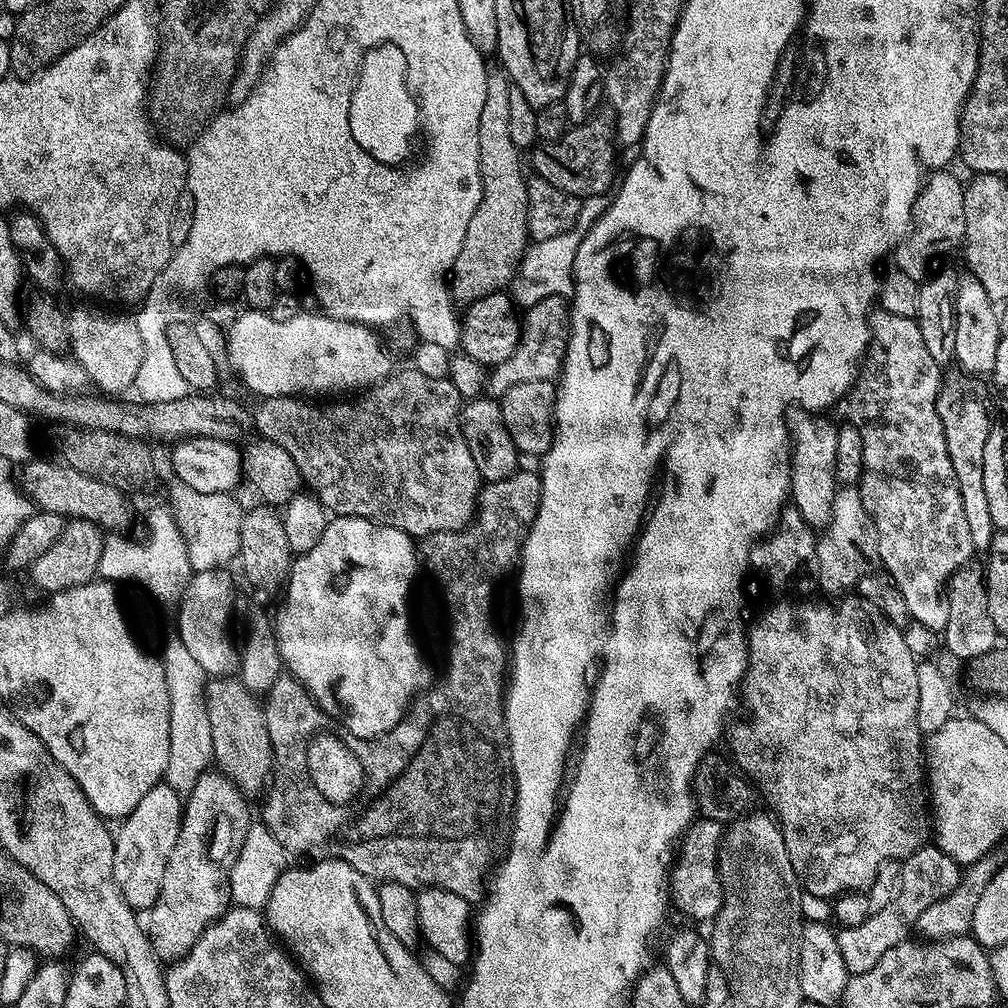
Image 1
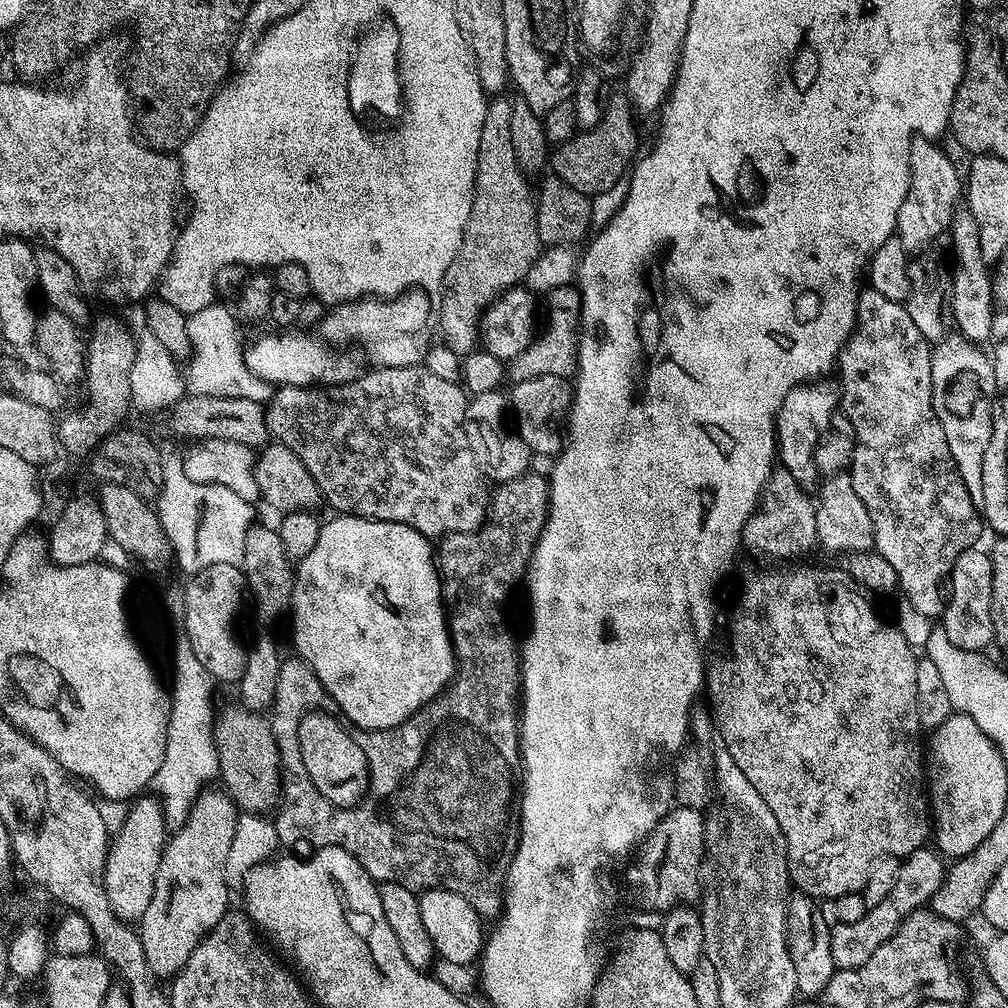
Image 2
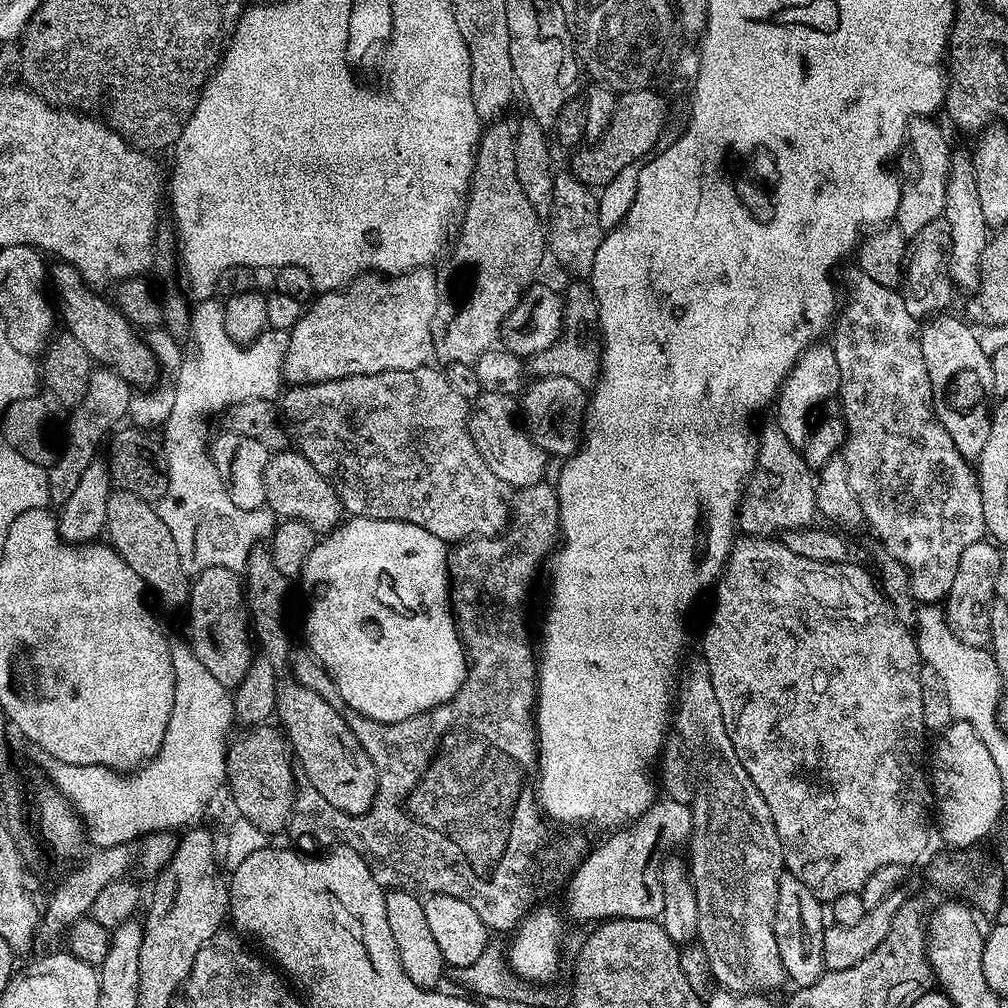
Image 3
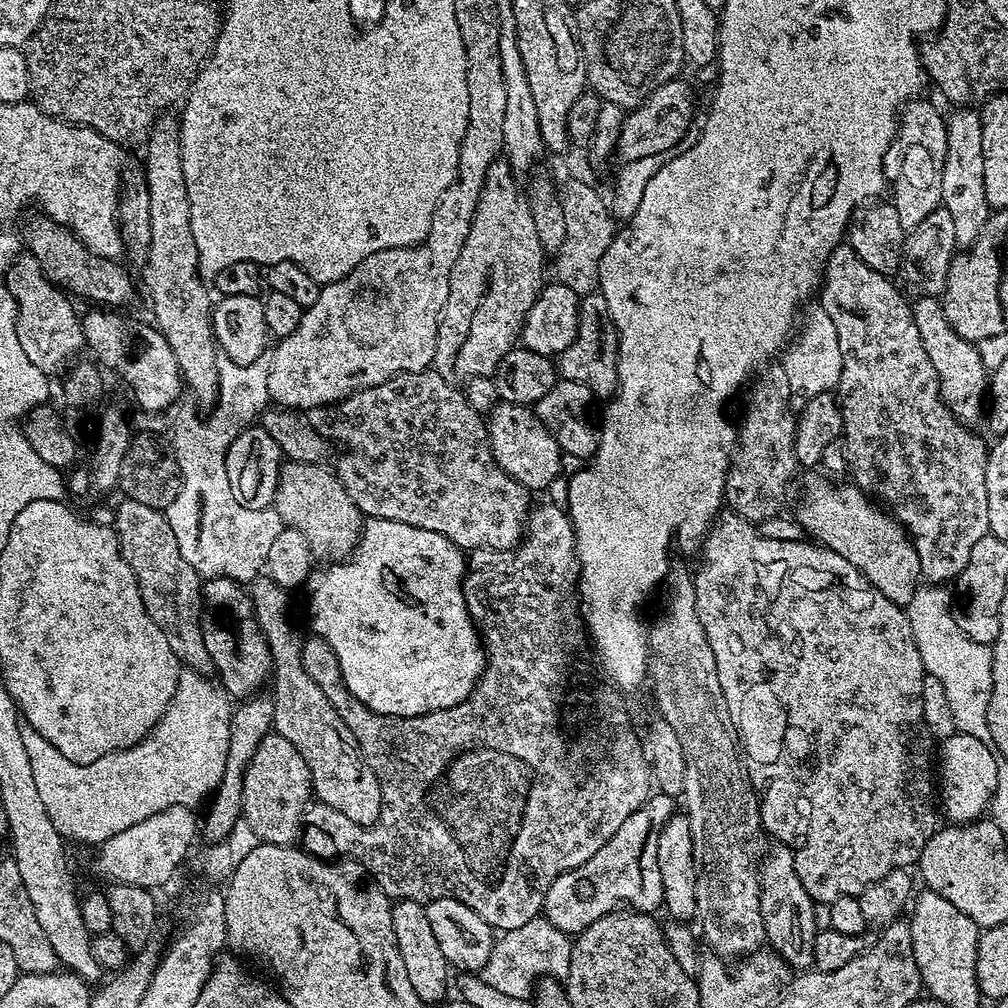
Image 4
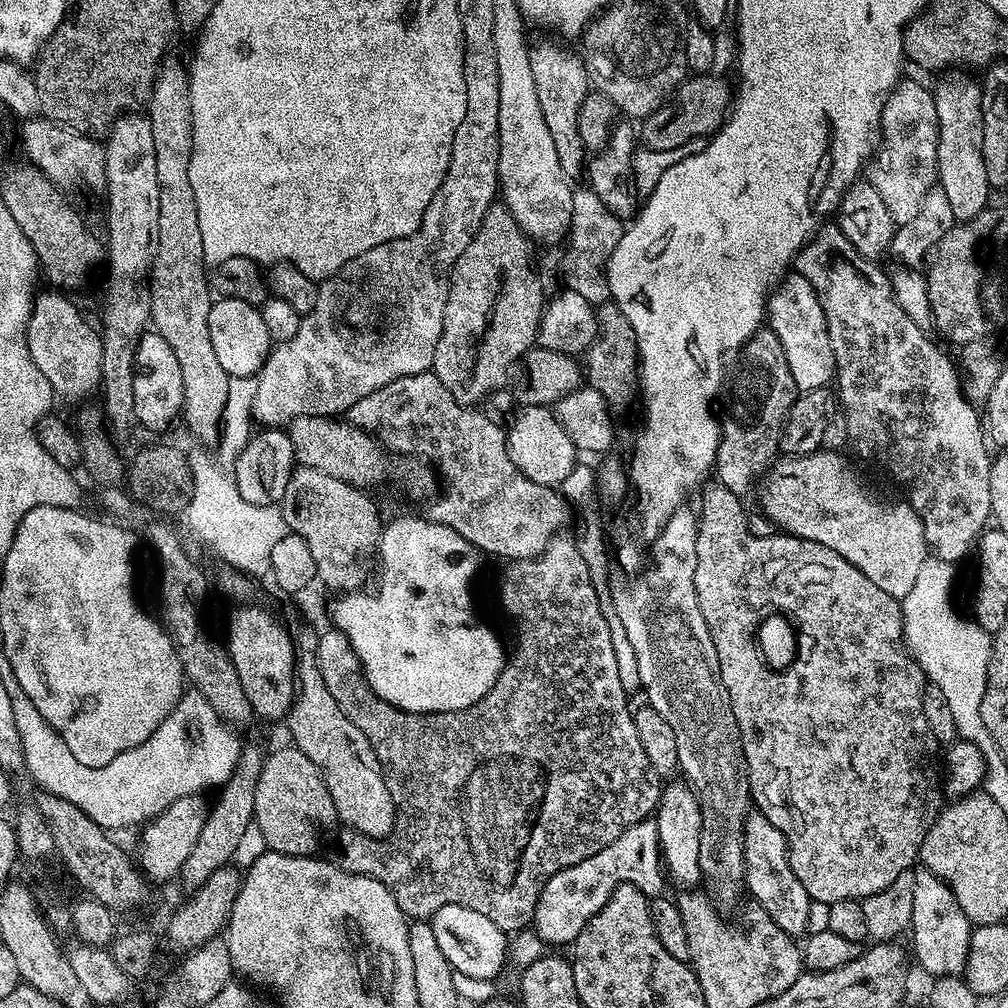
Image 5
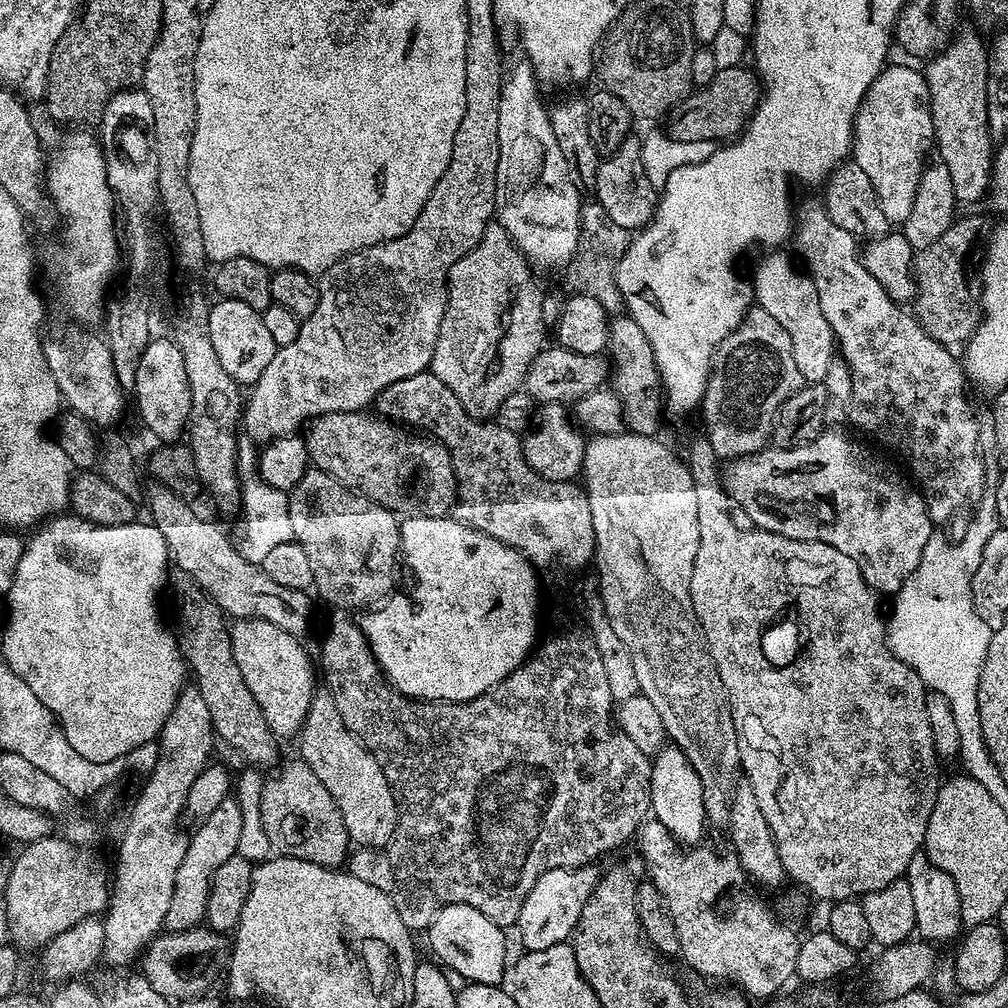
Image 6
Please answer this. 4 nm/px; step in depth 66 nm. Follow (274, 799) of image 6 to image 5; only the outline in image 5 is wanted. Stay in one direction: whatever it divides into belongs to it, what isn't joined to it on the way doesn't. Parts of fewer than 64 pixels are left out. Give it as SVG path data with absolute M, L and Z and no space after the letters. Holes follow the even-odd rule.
M294 746L276 748L265 755L260 777L254 790L255 826L262 832L267 847L287 856L312 856L320 840L316 835L320 828L337 823L334 802L326 782L322 782L320 769Z

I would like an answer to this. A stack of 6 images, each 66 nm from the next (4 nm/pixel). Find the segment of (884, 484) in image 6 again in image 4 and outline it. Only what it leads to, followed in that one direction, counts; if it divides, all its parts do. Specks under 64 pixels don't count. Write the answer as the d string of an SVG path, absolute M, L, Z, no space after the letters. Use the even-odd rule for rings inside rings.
M812 476L805 482L804 497L800 500L800 509L794 512L795 519L813 541L834 550L834 554L842 554L842 558L882 590L890 602L908 605L917 588L921 587L922 577L916 547L904 525L877 507L855 483L848 482L845 488L835 488L831 479L820 476Z

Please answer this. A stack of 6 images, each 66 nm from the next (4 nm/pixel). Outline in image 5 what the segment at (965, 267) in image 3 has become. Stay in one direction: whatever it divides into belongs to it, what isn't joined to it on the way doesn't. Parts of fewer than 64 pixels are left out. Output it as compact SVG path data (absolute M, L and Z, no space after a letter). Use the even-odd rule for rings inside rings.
M952 70L941 75L934 87L939 130L936 179L958 222L972 220L990 204L986 162L982 162L981 81L972 76L964 70Z

